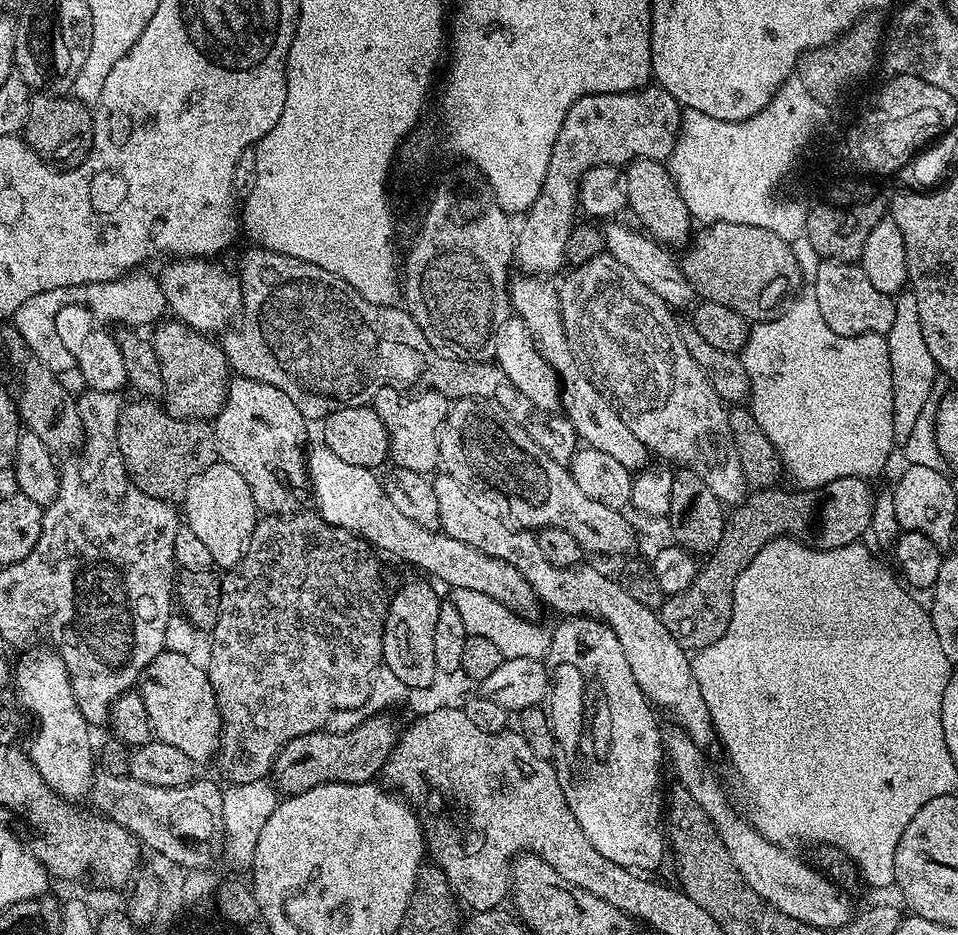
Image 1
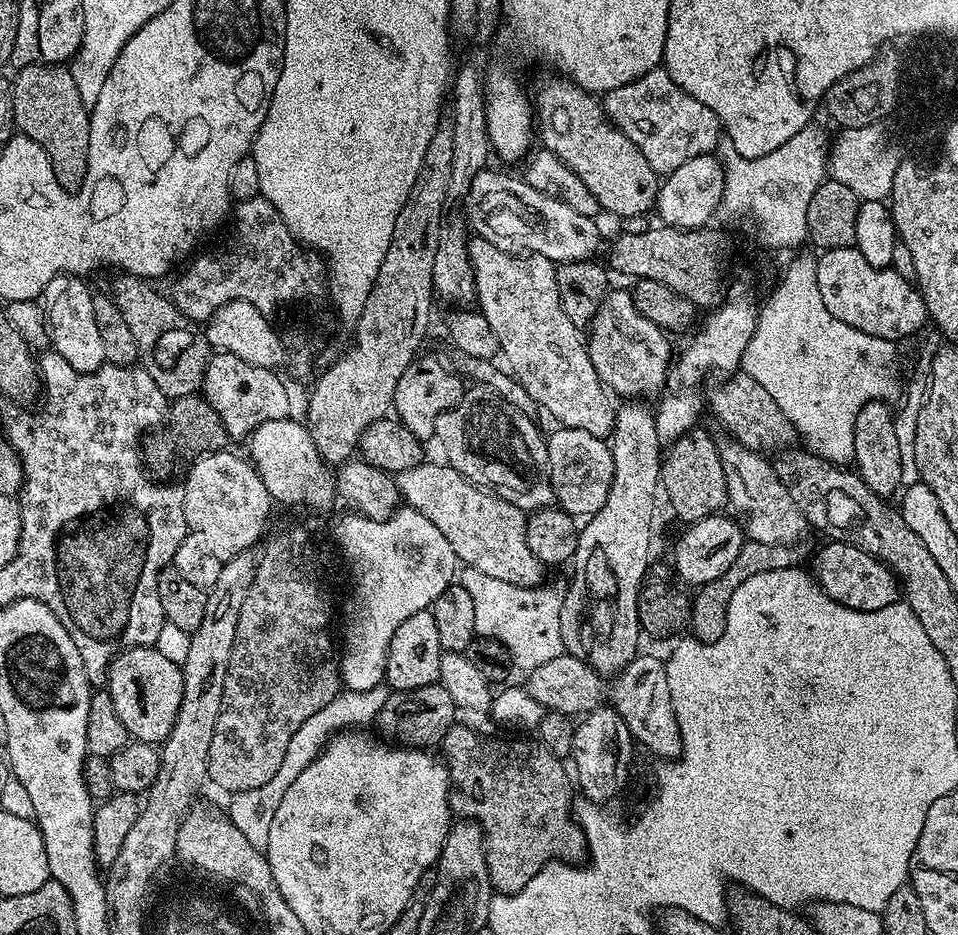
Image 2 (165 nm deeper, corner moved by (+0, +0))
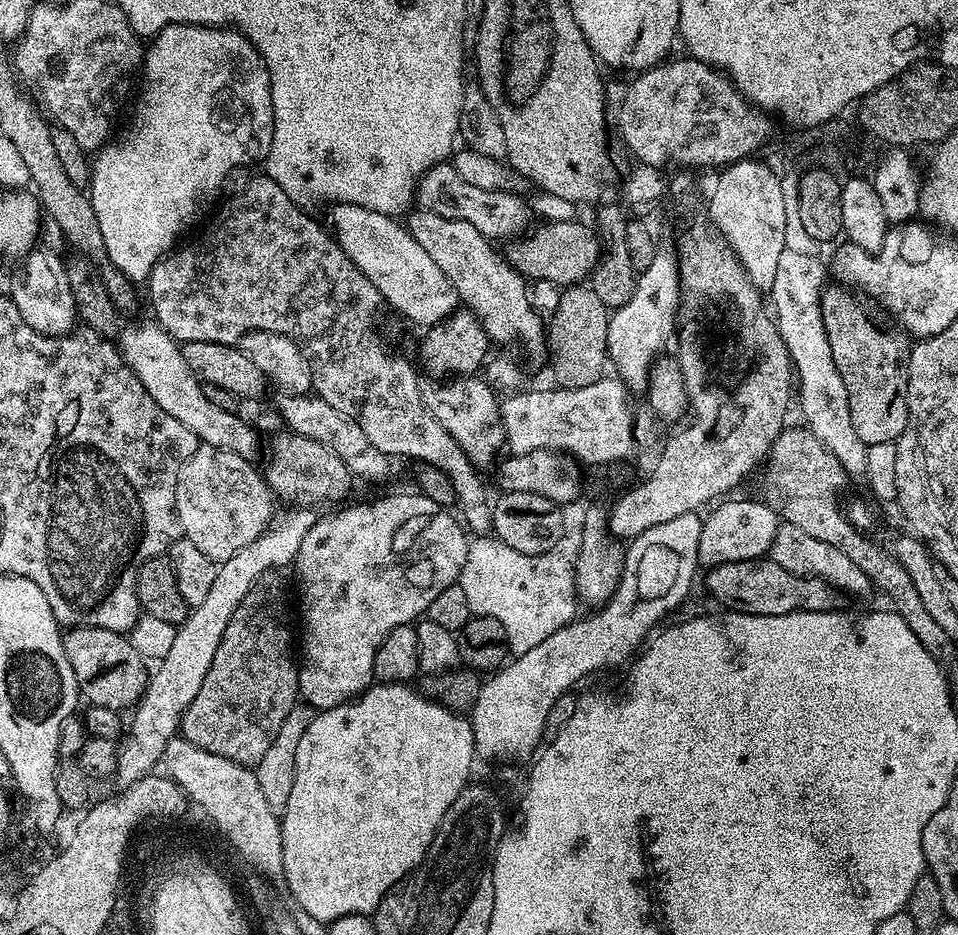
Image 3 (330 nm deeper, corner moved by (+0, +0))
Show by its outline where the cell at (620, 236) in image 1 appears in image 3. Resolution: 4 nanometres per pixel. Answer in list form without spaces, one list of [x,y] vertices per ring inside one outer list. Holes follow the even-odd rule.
[[[452,162],[436,164],[420,175],[414,200],[423,211],[442,214],[442,218],[470,222],[470,226],[474,226],[483,236],[489,238],[495,238],[495,236],[516,238],[529,227],[530,204],[528,200],[524,201],[520,194],[512,190],[498,188],[481,190],[478,186],[470,186],[470,182],[466,182],[466,178],[458,174],[456,165]]]

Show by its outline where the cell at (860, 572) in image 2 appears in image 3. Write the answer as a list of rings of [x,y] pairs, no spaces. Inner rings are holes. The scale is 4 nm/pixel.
[[[771,558],[759,560],[743,560],[742,562],[726,562],[717,568],[707,569],[708,592],[716,600],[725,604],[725,609],[738,612],[749,612],[759,616],[777,616],[791,612],[831,612],[832,604],[838,597],[837,589],[833,588],[827,580],[819,580],[816,576],[799,576],[774,562]]]

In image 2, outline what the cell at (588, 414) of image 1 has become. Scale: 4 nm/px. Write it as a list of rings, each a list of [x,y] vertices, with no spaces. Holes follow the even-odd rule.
[[[479,238],[468,240],[468,257],[476,279],[474,300],[480,303],[478,311],[489,322],[490,330],[500,344],[499,351],[508,359],[511,375],[516,377],[526,394],[530,394],[533,405],[537,409],[545,408],[557,420],[557,425],[586,430],[586,434],[601,438],[611,437],[612,428],[616,425],[617,405],[612,404],[609,389],[598,378],[594,362],[590,362],[581,329],[576,328],[574,322],[566,318],[566,310],[562,310],[554,261],[531,254],[503,252],[498,250],[498,246]]]

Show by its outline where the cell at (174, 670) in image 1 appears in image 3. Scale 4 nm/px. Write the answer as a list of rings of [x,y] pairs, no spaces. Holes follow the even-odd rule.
[[[68,628],[63,633],[63,637],[66,658],[70,658],[70,666],[74,666],[74,678],[80,687],[81,697],[89,705],[125,710],[124,708],[129,707],[128,709],[131,709],[139,704],[148,686],[150,672],[149,669],[144,669],[146,661],[144,657],[138,654],[138,650],[127,635],[101,628]]]

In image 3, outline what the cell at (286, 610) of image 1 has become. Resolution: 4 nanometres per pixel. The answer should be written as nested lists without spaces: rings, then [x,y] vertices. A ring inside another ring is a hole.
[[[279,575],[261,576],[238,610],[234,610],[234,618],[230,618],[230,626],[222,634],[212,666],[180,720],[182,736],[194,746],[247,766],[259,764],[266,750],[270,750],[278,730],[282,730],[282,722],[286,722],[300,696],[300,670],[297,657],[296,660],[292,657],[292,628],[288,625],[288,592],[276,576]]]

